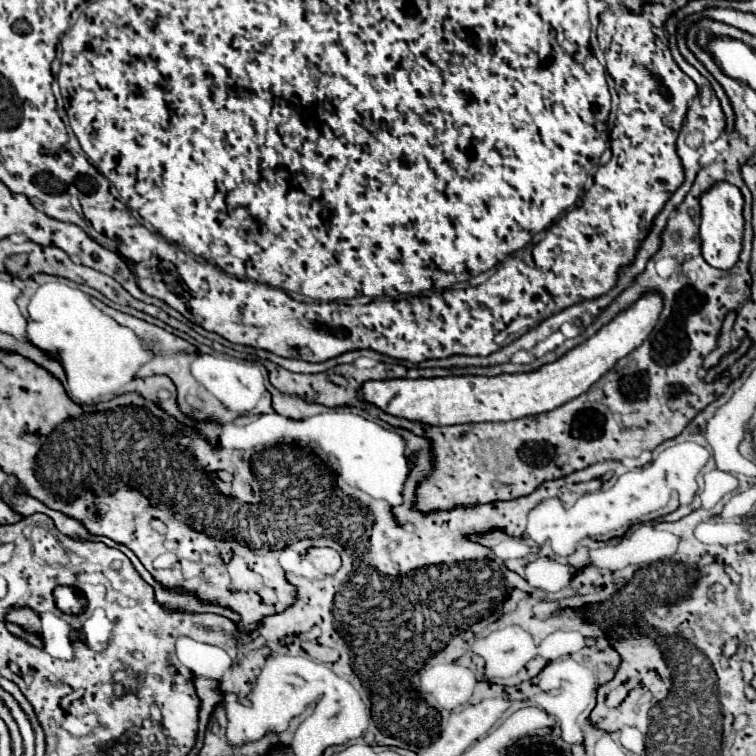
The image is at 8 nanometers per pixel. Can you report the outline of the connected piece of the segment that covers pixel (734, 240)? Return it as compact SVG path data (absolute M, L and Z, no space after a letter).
M720 182L712 186L706 194L702 194L700 204L702 204L702 224L700 224L702 256L710 266L718 270L730 270L742 252L742 232L744 232L742 192L728 182Z

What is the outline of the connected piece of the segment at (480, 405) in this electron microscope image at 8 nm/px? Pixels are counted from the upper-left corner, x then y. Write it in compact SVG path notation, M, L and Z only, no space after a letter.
M646 294L638 302L634 302L628 310L618 314L608 326L604 326L596 336L586 340L584 344L572 348L562 356L560 360L542 366L536 372L530 374L500 374L494 378L488 376L448 376L448 378L418 378L418 380L408 380L408 378L398 378L398 380L370 380L362 384L358 390L360 398L368 404L374 404L376 408L396 416L396 418L406 418L410 422L422 422L430 426L446 426L446 424L466 424L466 422L490 422L490 420L516 420L524 416L536 416L548 410L554 410L572 398L584 394L596 380L600 380L620 358L630 354L634 348L638 348L652 328L658 322L658 316L662 312L662 298L658 294Z

